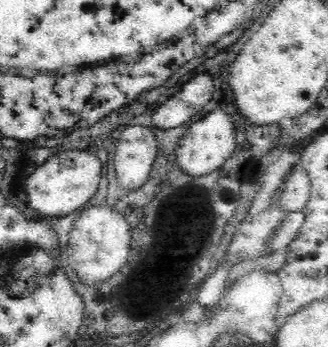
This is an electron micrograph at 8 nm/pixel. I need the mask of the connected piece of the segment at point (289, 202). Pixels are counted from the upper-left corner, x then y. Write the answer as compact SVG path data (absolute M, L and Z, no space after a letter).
M301 165L295 166L292 174L284 183L284 190L280 195L280 200L289 213L294 216L300 216L303 208L309 201L310 191L309 176L305 173Z

